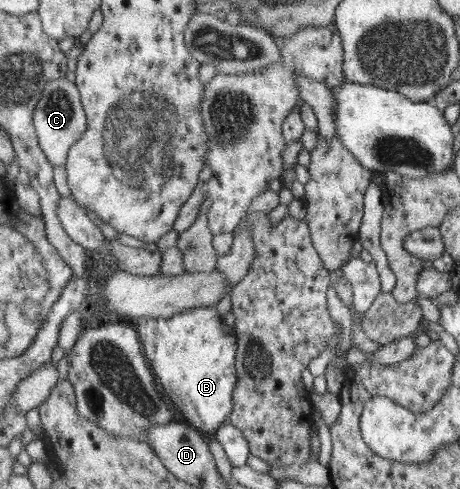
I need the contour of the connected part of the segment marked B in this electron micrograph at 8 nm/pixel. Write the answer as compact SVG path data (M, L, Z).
M209 306L208 308L207 307L196 307L195 309L189 309L187 311L182 311L181 313L177 313L168 318L163 318L163 317L159 317L159 318L145 317L145 318L146 318L145 324L144 324L144 319L143 319L143 322L141 322L141 319L140 319L140 321L133 321L133 322L141 323L140 327L139 327L139 325L137 325L137 332L139 332L139 338L141 338L141 341L143 343L145 343L145 355L149 356L149 361L152 363L153 371L156 372L157 379L160 380L160 382L161 382L162 390L165 392L165 395L168 395L170 403L173 404L173 407L174 407L173 411L177 411L178 419L183 421L185 424L187 424L189 426L197 427L197 429L199 431L206 431L206 433L211 435L211 437L214 436L217 429L219 429L219 427L221 427L221 425L223 425L223 423L228 422L229 415L232 414L232 410L234 409L234 406L235 406L235 404L233 403L233 398L231 397L231 395L233 395L233 389L235 389L235 383L237 383L237 371L235 370L235 358L237 355L237 350L239 349L239 339L236 336L235 329L225 325L225 322L223 322L222 317L219 316L219 312L217 312L216 306Z

